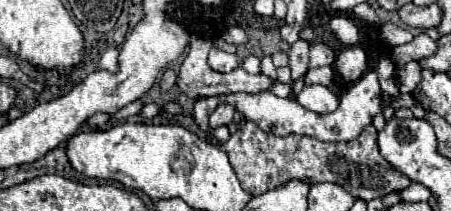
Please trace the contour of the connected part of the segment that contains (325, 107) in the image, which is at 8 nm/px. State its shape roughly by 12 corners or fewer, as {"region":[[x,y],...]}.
{"region":[[305,85],[297,101],[315,113],[339,107],[339,95],[323,85]]}

